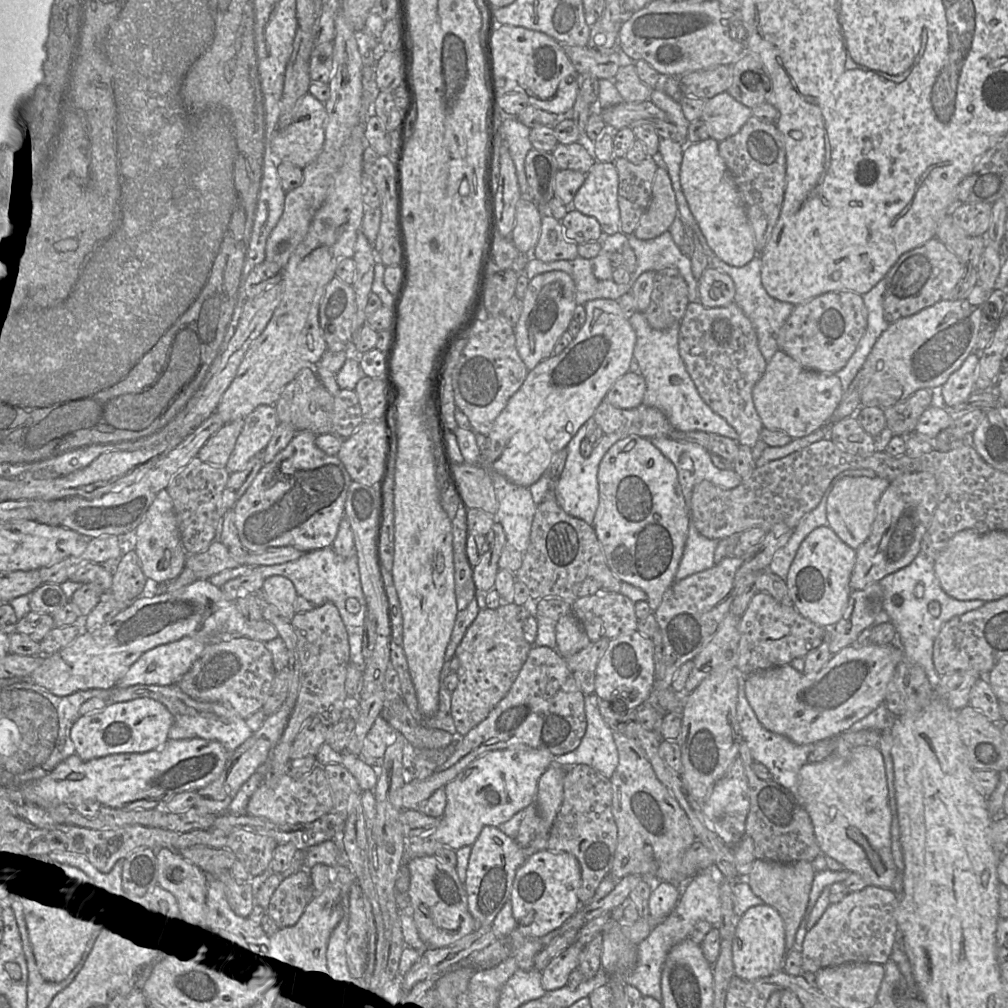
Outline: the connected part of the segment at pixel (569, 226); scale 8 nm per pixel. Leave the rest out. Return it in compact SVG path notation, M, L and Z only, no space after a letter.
M571 207L560 222L565 237L578 245L601 241L604 236L599 222L594 217L584 215Z

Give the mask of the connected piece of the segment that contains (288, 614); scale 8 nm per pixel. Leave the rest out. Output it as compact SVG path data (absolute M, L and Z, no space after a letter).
M271 576L264 579L263 598L272 605L278 614L291 621L296 614L293 603L298 597L293 583L283 576Z

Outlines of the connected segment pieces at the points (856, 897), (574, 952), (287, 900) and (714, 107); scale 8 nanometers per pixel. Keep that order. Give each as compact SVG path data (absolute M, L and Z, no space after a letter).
M873 885L863 890L848 893L841 901L830 904L818 922L807 931L801 948L802 973L813 973L823 968L848 963L884 964L891 956L898 939L897 909L899 895L891 889Z
M572 943L558 954L541 972L541 986L545 991L554 991L567 985L570 973L577 969L579 957L584 947Z
M308 870L284 878L271 896L266 915L280 928L295 925L315 897Z
M725 91L705 101L701 119L709 136L721 142L736 134L752 115L751 108Z

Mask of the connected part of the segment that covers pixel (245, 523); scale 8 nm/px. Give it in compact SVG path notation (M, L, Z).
M297 431L287 447L263 466L233 506L238 536L248 552L292 546L307 553L332 546L353 480L336 455L328 455L317 447L316 436L311 431Z

